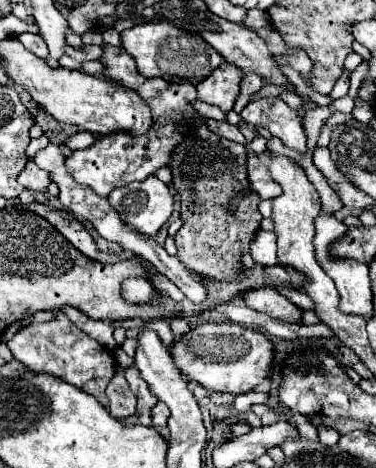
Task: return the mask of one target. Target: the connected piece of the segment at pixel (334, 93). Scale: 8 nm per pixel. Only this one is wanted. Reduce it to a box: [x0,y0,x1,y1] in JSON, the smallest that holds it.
[329,71,350,100]

